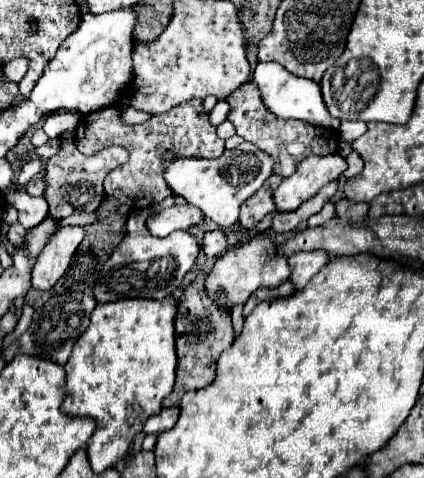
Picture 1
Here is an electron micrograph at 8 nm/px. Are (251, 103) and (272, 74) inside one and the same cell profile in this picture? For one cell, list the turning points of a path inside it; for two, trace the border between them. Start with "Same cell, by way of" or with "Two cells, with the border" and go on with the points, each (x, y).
Two cells, with the border (253, 81), (259, 87), (263, 104), (277, 118), (302, 120), (315, 126), (324, 126), (331, 129)

